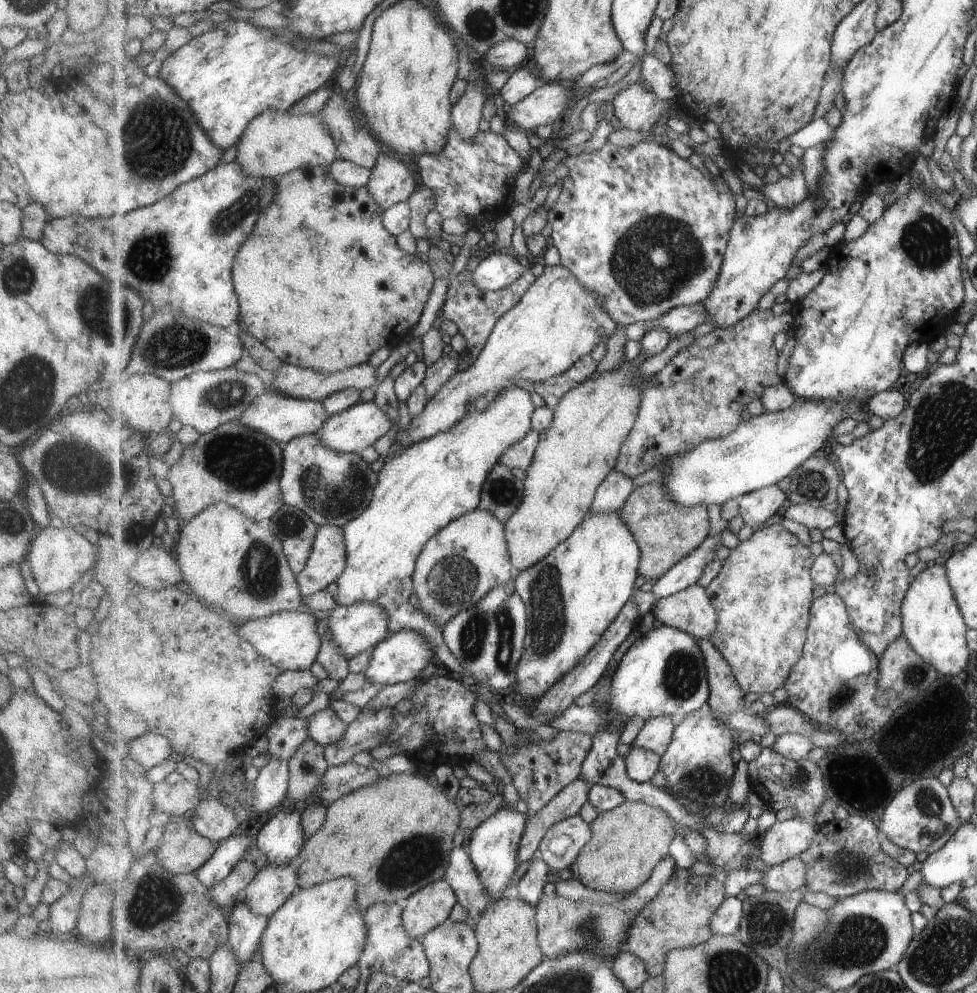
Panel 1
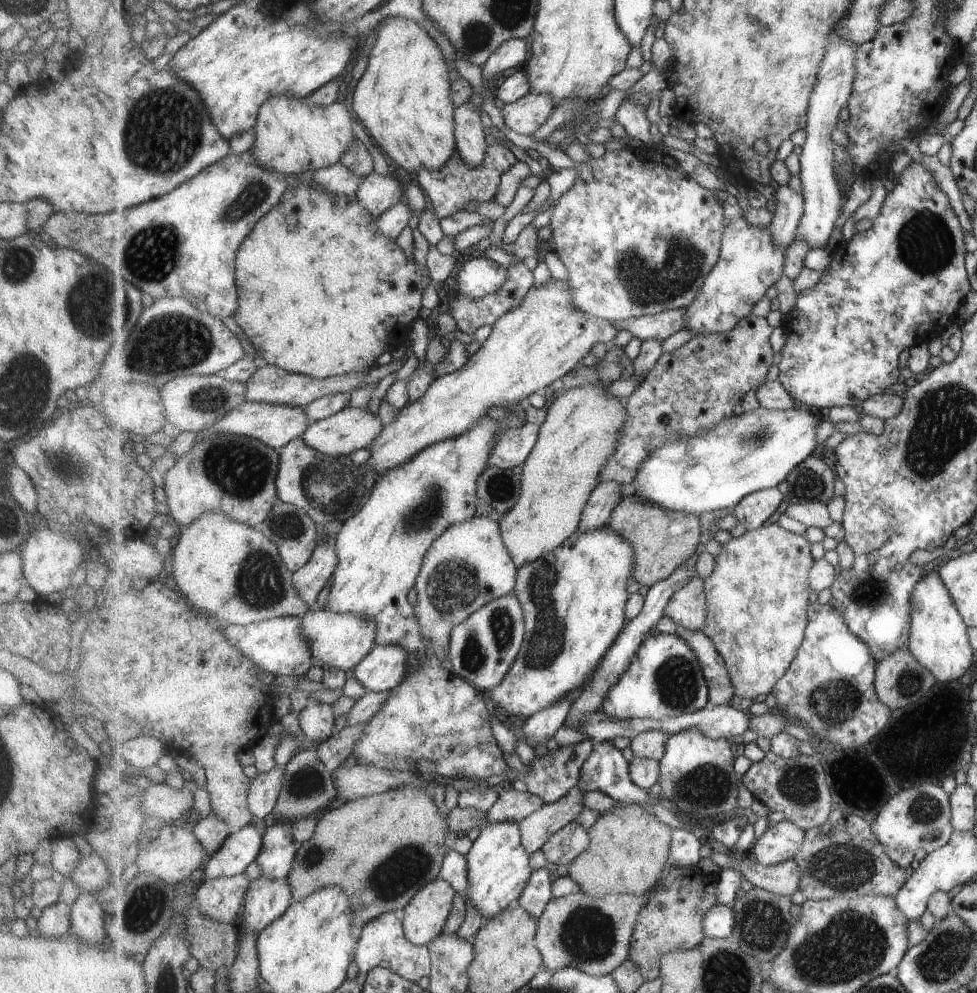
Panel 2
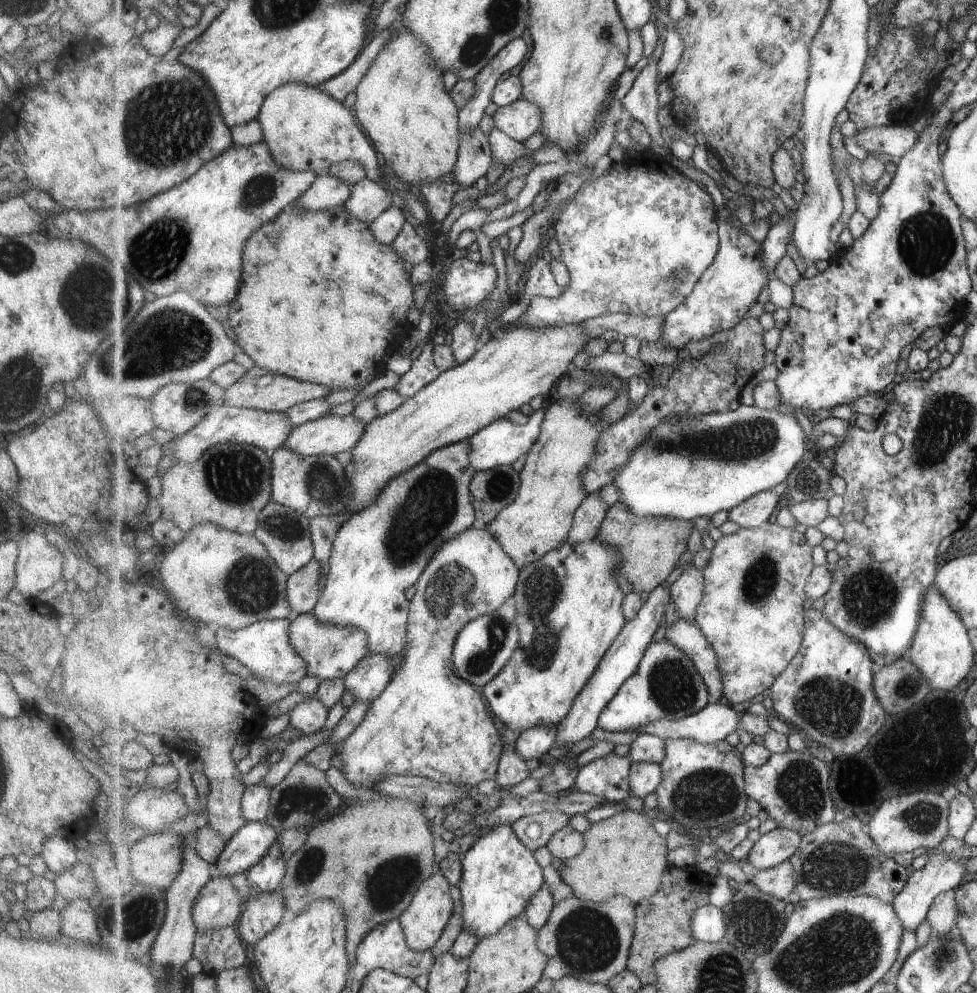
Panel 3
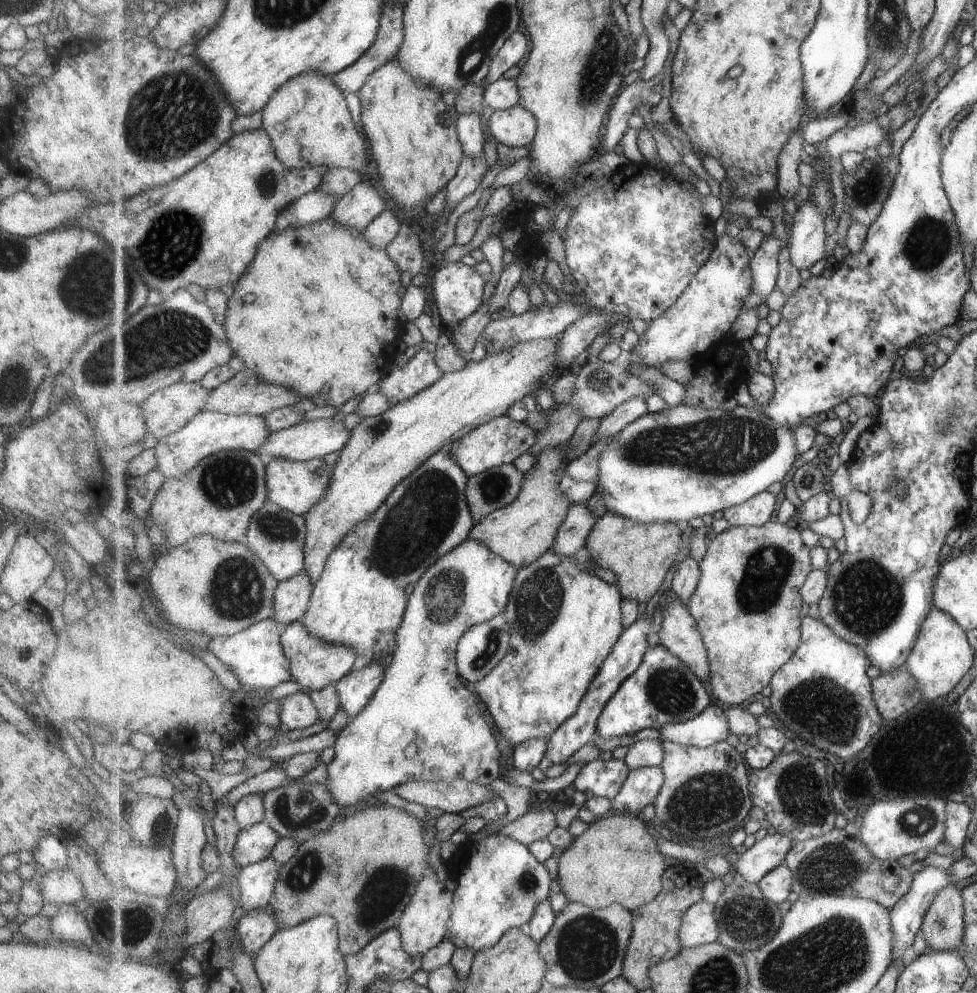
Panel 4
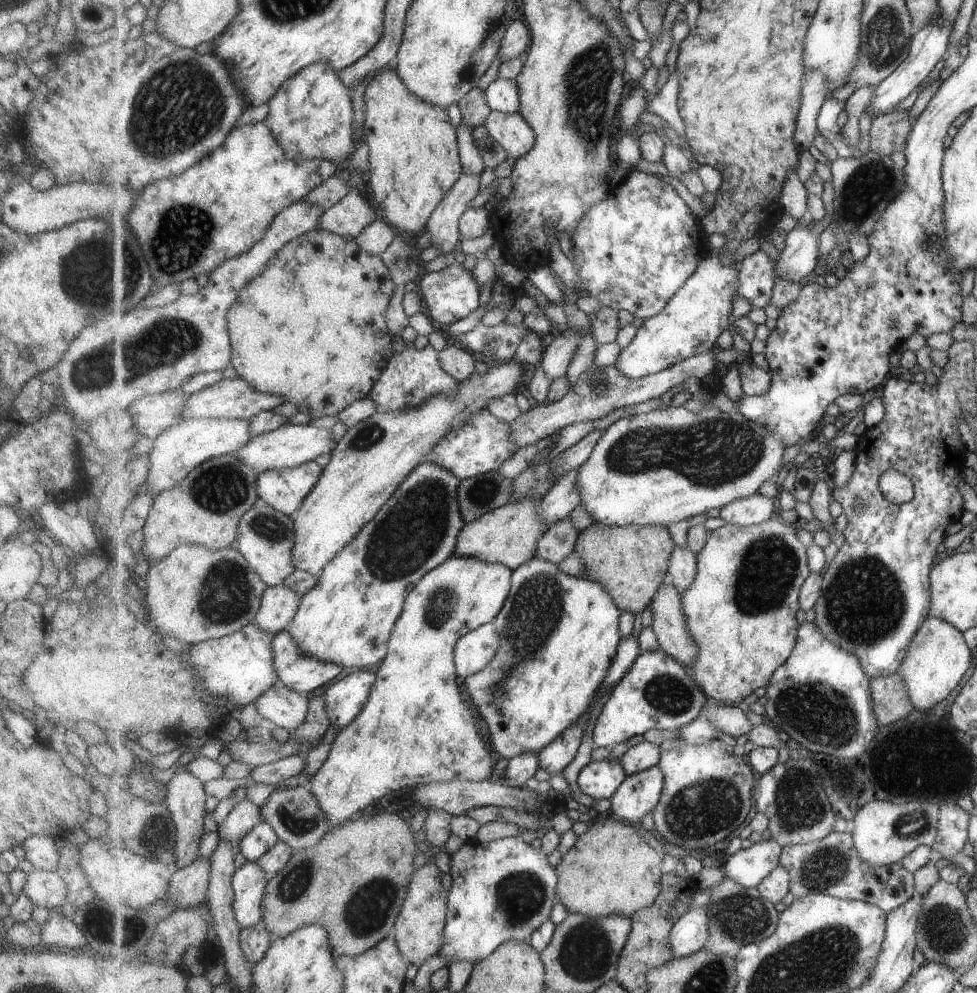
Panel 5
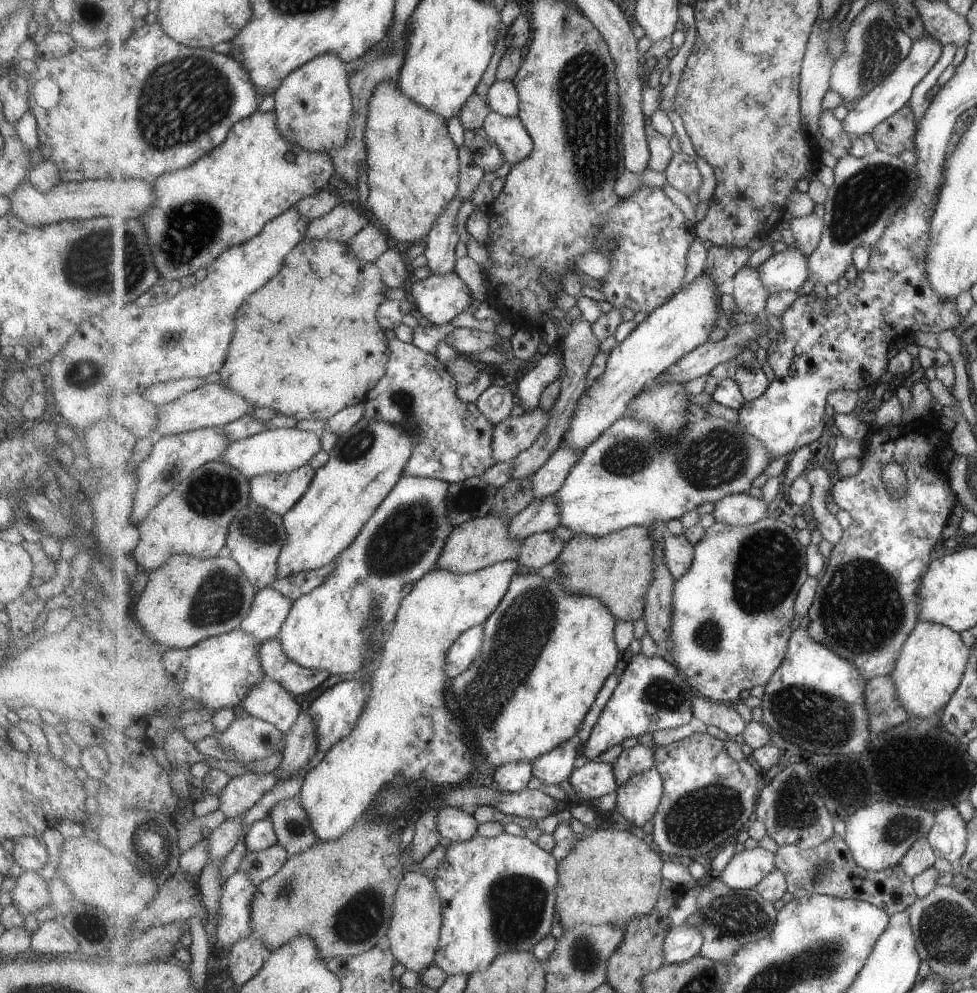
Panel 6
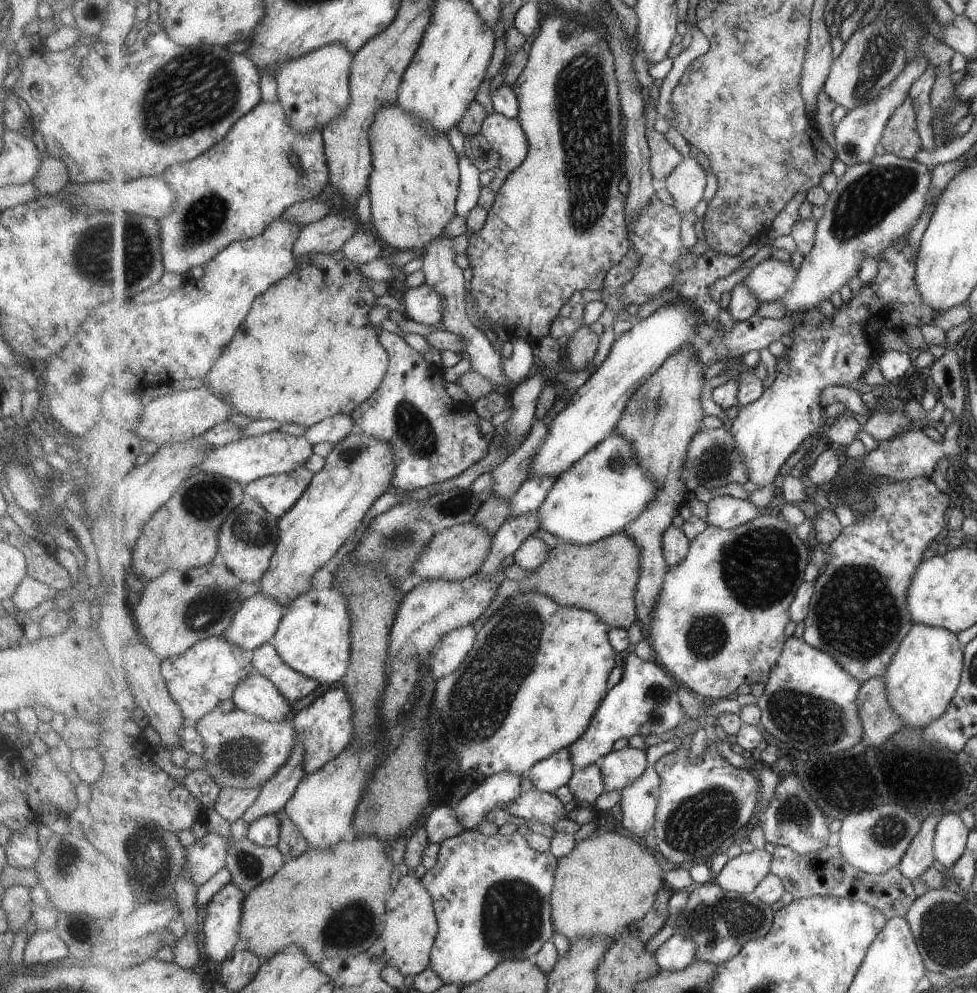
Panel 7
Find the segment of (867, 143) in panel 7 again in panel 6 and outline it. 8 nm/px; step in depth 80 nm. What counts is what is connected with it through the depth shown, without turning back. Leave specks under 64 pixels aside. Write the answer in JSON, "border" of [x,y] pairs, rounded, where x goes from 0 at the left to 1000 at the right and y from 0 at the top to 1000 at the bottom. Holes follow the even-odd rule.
{"border":[[[951,35],[951,38],[947,36],[945,40],[936,42],[930,56],[920,64],[920,68],[918,68],[910,79],[906,79],[896,91],[892,91],[885,99],[881,100],[879,105],[875,107],[875,111],[868,113],[862,124],[863,129],[865,129],[865,135],[867,135],[869,141],[871,141],[871,146],[874,141],[877,141],[877,139],[884,135],[889,135],[889,137],[893,138],[894,133],[896,133],[904,123],[909,122],[912,117],[915,117],[926,108],[926,105],[932,101],[932,95],[934,95],[937,87],[939,87],[939,85],[955,70],[955,66],[961,62],[961,58],[963,58],[963,54],[965,54],[965,46],[959,38],[955,38],[953,35]]]}

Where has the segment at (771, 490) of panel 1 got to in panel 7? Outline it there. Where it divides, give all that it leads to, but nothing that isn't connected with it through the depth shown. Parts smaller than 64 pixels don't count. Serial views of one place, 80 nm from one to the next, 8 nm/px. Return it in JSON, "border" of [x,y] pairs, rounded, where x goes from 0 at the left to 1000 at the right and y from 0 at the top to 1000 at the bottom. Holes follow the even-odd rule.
{"border":[[[750,499],[729,502],[725,508],[722,524],[726,530],[748,534],[779,521],[779,512],[769,504],[756,504]]]}

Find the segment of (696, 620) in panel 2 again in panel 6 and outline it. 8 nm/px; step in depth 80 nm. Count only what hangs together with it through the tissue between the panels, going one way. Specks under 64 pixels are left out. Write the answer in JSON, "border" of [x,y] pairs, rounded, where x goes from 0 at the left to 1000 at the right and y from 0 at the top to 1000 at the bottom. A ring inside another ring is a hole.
{"border":[[[683,537],[680,558],[683,571],[692,584],[696,584],[705,576],[709,568],[710,551],[700,539],[689,540]]]}

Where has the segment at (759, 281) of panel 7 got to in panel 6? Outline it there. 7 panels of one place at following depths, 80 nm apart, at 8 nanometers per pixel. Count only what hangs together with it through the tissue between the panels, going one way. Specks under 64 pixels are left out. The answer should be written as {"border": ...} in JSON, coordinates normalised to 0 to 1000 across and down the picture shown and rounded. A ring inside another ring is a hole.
{"border":[[[820,248],[807,249],[779,266],[779,282],[788,298],[808,292],[820,294],[825,291],[828,279],[828,260]]]}

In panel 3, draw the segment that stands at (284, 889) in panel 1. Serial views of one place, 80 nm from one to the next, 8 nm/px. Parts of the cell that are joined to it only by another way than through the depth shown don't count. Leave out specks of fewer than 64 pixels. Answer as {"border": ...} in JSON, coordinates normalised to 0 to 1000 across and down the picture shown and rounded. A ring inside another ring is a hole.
{"border":[[[287,897],[267,899],[251,907],[250,917],[243,928],[253,953],[260,953],[296,922],[293,906]]]}

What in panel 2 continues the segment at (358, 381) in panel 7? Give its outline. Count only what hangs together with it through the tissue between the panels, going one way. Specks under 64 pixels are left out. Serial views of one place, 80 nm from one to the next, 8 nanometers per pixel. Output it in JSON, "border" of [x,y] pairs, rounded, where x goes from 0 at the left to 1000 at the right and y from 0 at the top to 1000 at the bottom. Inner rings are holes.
{"border":[[[314,173],[306,175],[308,179],[308,187],[294,191],[290,205],[281,207],[281,211],[277,211],[271,218],[259,235],[249,244],[245,252],[245,260],[243,260],[243,292],[245,292],[245,316],[241,314],[238,321],[253,338],[254,342],[261,346],[260,350],[265,359],[270,361],[273,368],[281,369],[281,371],[290,371],[294,375],[302,375],[302,377],[312,377],[318,381],[333,383],[333,381],[343,381],[343,379],[353,379],[359,375],[376,375],[380,371],[384,371],[386,360],[393,354],[400,355],[408,345],[412,345],[418,341],[420,328],[436,316],[437,306],[432,305],[433,296],[437,292],[437,288],[441,286],[441,278],[437,272],[433,272],[425,262],[412,253],[400,240],[396,240],[394,236],[390,236],[388,228],[386,228],[387,220],[384,220],[372,205],[367,205],[367,199],[364,197],[347,197],[347,195],[335,195],[329,189],[324,189],[320,185],[322,173]]]}

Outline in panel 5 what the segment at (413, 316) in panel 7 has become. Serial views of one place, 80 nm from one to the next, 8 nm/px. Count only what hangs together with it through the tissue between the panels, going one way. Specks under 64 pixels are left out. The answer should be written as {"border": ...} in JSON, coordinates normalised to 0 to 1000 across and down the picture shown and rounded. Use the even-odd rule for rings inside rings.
{"border":[[[463,266],[448,274],[435,275],[428,279],[427,287],[429,296],[437,309],[439,322],[451,326],[454,330],[459,326],[464,326],[468,322],[478,320],[480,316],[484,316],[492,304],[492,290],[484,278],[484,274],[480,274],[476,268]]]}

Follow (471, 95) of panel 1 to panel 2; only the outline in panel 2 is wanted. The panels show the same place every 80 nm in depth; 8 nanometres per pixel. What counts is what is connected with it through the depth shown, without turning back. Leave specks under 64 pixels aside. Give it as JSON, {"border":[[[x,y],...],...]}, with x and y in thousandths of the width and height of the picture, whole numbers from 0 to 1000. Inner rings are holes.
{"border":[[[484,100],[468,108],[466,132],[470,155],[484,169],[496,165],[498,157],[498,136],[492,125],[492,113],[484,105]]]}

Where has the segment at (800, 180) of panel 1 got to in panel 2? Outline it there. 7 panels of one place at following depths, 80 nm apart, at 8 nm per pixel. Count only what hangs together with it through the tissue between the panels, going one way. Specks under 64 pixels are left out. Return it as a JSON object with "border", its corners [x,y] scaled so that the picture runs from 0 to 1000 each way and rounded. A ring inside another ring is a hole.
{"border":[[[799,186],[794,191],[794,201],[792,220],[788,227],[791,244],[797,250],[807,252],[817,242],[816,232],[823,216],[824,199],[822,194],[818,195],[810,187]]]}

